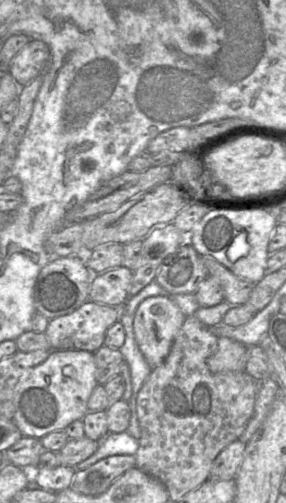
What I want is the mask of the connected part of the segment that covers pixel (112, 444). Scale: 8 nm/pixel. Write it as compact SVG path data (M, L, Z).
M127 431L123 433L108 433L99 442L98 449L88 459L73 466L76 471L89 468L96 462L114 455L134 455L139 448L139 440L131 436Z

